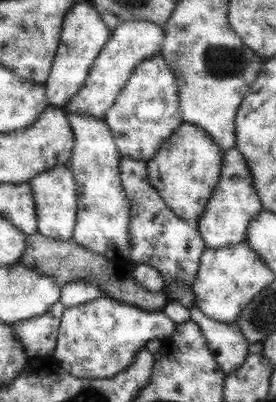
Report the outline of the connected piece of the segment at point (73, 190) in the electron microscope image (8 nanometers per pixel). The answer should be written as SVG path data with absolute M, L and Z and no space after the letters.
M66 163L55 165L35 175L29 182L33 188L38 232L47 238L67 240L73 236L78 207L77 183Z

